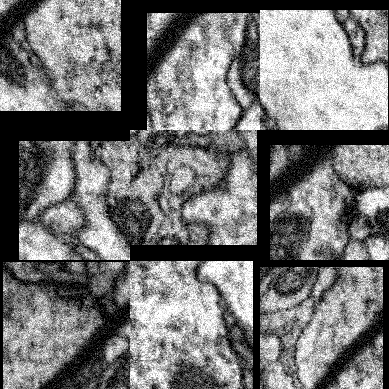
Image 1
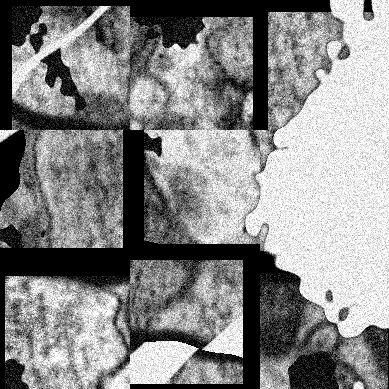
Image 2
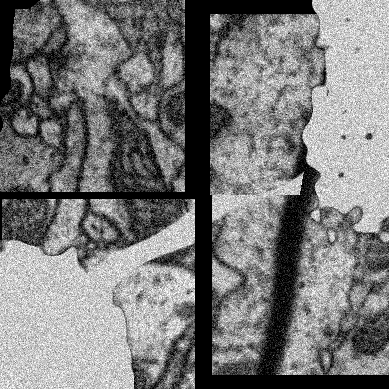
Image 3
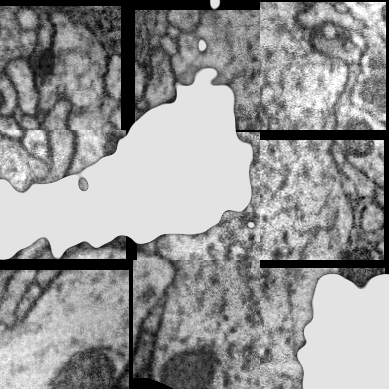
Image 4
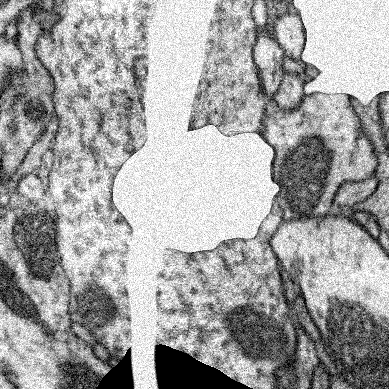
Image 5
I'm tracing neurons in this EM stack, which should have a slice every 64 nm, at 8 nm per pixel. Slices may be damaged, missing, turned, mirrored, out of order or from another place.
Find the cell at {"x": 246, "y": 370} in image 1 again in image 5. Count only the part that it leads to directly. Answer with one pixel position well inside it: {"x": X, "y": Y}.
{"x": 320, "y": 382}

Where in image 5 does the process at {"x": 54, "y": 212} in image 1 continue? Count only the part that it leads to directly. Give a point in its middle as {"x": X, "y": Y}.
{"x": 349, "y": 194}

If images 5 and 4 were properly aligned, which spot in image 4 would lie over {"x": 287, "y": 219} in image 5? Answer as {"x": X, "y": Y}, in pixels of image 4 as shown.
{"x": 155, "y": 254}

